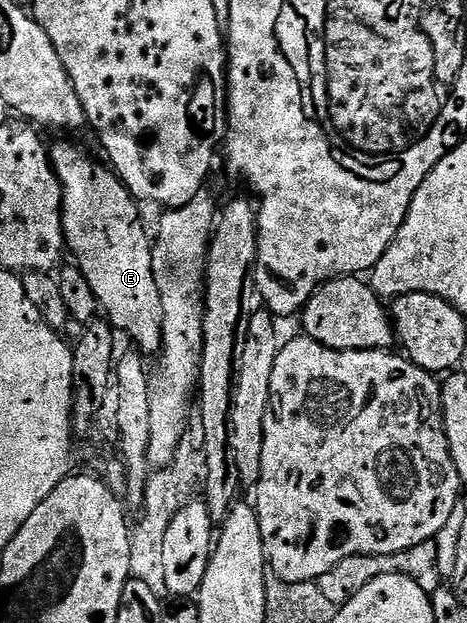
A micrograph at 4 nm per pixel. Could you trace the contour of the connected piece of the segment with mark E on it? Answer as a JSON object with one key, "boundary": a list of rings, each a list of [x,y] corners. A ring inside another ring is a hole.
{"boundary":[[[59,146],[54,147],[53,161],[55,163],[55,174],[59,177],[59,182],[63,185],[63,235],[65,237],[65,246],[68,251],[71,250],[75,253],[74,261],[81,267],[84,276],[88,278],[89,284],[92,285],[93,292],[99,297],[102,309],[108,310],[111,313],[110,321],[114,323],[118,329],[126,330],[131,340],[142,350],[158,351],[163,344],[163,290],[159,282],[155,279],[155,254],[151,251],[151,242],[147,239],[147,230],[141,223],[135,222],[139,218],[139,210],[137,205],[137,199],[130,190],[127,189],[127,185],[123,183],[123,179],[115,173],[114,169],[106,161],[98,162],[95,158],[87,158],[87,154],[79,146]]]}

